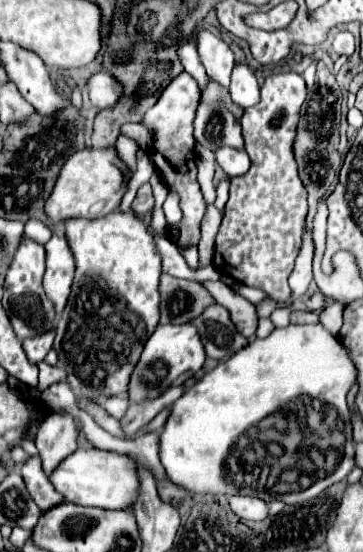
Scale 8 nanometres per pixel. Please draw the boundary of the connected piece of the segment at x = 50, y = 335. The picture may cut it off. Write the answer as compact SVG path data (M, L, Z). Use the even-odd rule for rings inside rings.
M48 331L40 337L34 337L34 339L26 339L22 345L24 345L24 351L26 351L26 357L32 365L38 365L44 361L44 357L48 355L48 351L52 349L52 343L54 343L54 331Z

